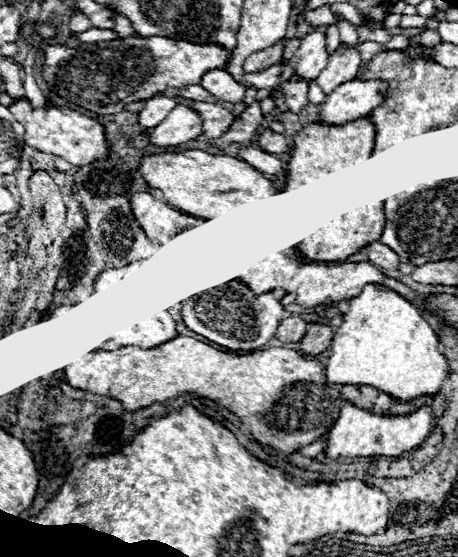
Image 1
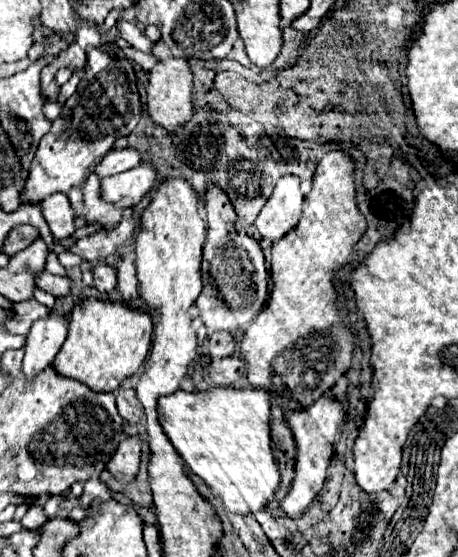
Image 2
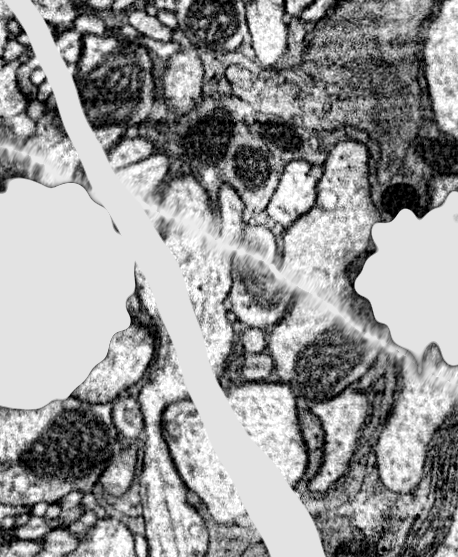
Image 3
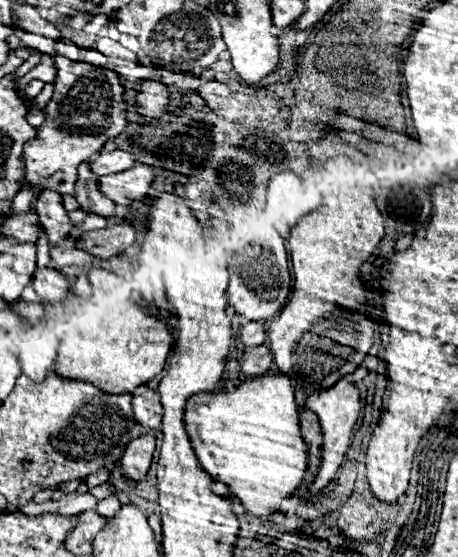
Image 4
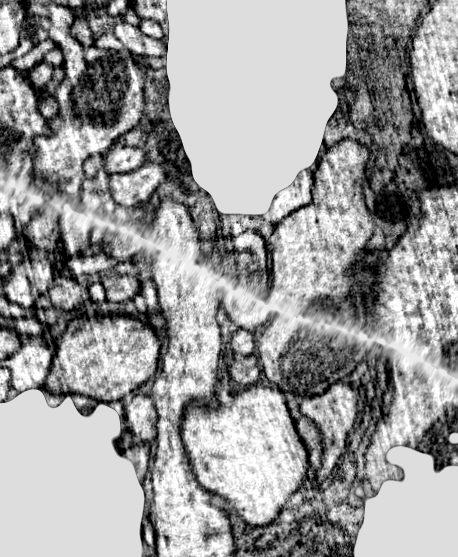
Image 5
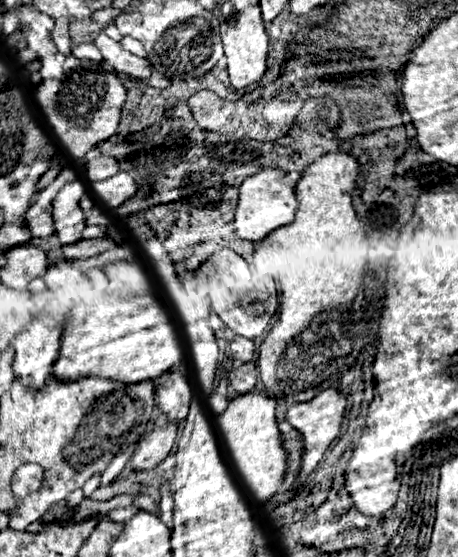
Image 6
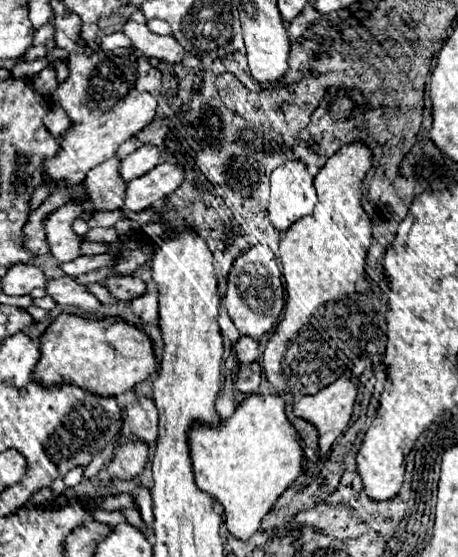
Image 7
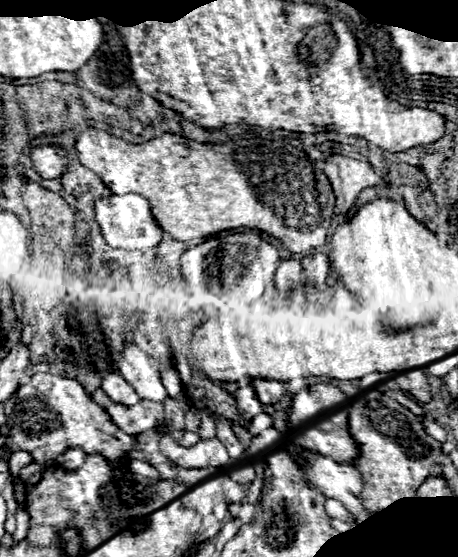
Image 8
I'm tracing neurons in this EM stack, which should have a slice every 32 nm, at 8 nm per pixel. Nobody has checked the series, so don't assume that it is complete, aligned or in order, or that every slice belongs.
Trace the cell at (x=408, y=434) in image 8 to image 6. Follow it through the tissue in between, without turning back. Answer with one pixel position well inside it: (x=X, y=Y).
(x=77, y=430)

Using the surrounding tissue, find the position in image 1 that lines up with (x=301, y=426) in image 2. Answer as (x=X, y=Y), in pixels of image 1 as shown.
(x=348, y=420)

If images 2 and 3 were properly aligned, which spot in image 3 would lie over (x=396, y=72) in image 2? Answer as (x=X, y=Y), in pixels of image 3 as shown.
(x=410, y=55)

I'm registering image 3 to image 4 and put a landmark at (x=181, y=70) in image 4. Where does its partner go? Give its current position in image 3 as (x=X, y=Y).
(x=213, y=50)

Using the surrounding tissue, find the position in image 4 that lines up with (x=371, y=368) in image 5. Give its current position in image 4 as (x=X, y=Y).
(x=373, y=366)

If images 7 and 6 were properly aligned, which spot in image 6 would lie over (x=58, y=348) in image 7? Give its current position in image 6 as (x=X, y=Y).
(x=81, y=342)

